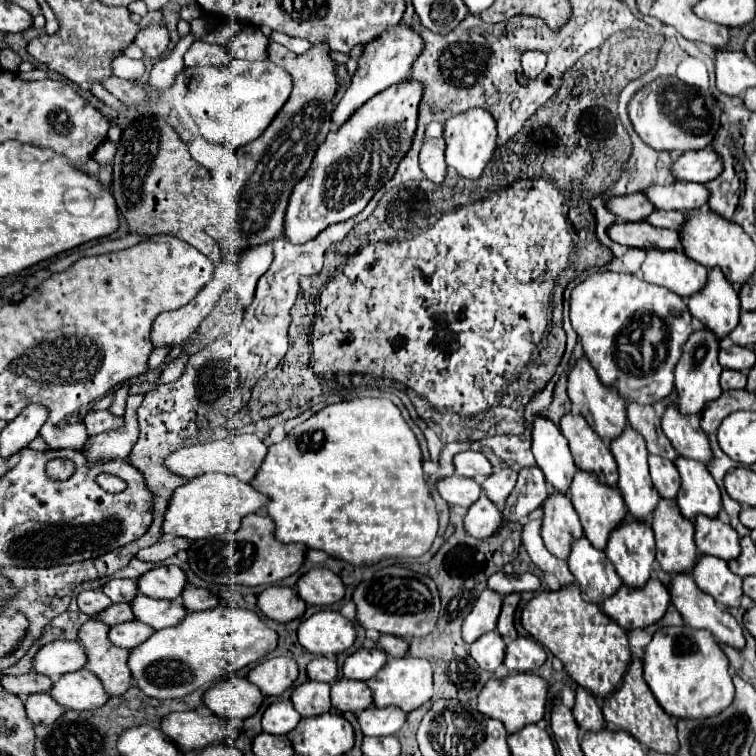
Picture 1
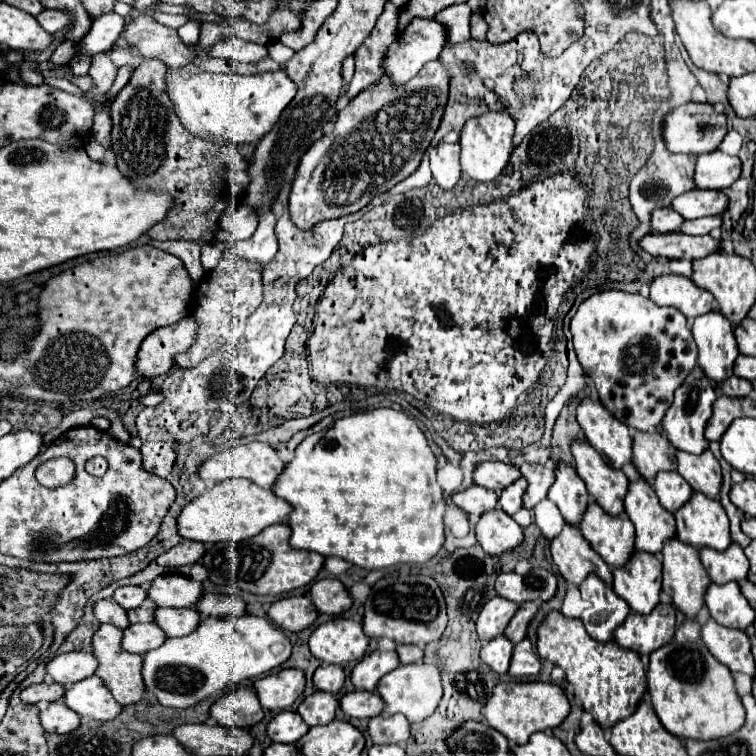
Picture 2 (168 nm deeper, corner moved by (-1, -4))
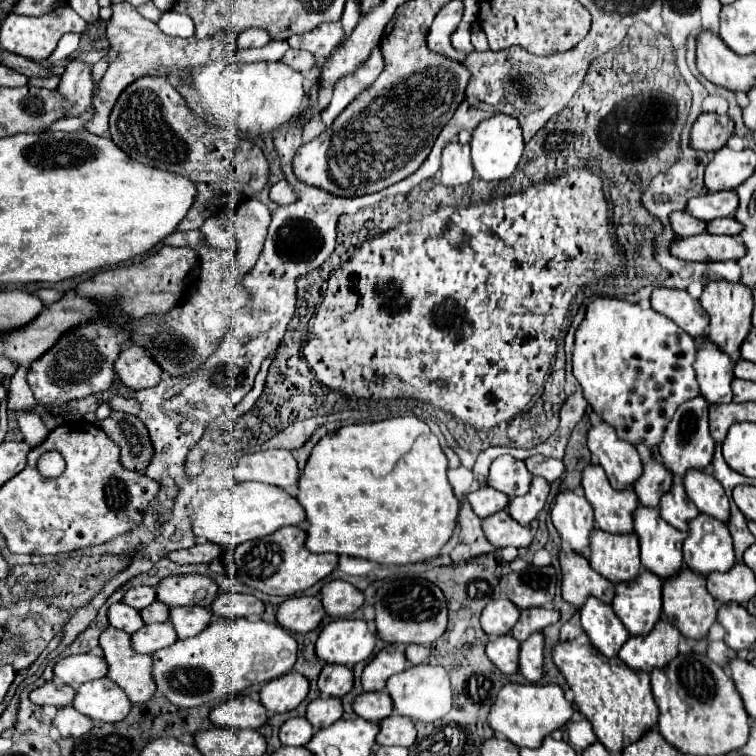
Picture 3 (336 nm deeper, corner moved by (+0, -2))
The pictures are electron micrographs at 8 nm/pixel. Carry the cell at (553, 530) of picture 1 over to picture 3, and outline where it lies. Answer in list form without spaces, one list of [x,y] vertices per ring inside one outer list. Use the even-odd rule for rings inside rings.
[[[562,552],[560,566],[562,566],[562,598],[576,610],[584,606],[588,596],[600,598],[606,604],[612,602],[614,584],[602,578],[584,556],[576,552]]]

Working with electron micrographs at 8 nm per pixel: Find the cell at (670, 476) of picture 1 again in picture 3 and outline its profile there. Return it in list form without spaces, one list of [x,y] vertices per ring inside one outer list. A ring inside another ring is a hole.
[[[674,484],[660,502],[660,516],[674,526],[680,532],[688,532],[688,522],[690,518],[696,518],[700,512],[696,510],[696,506],[692,506],[692,502],[686,496],[686,490],[682,484]]]

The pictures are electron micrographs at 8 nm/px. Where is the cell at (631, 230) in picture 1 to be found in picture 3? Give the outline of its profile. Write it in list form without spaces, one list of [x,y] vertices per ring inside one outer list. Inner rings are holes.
[[[700,234],[692,238],[678,238],[678,242],[672,244],[672,254],[688,262],[740,260],[746,254],[746,246],[734,236]]]

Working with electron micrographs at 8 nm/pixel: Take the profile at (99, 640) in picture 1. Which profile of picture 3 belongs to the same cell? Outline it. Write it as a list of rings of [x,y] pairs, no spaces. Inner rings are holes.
[[[112,626],[102,632],[100,648],[108,662],[108,678],[114,680],[134,704],[148,702],[156,692],[152,656],[134,652],[132,638]]]

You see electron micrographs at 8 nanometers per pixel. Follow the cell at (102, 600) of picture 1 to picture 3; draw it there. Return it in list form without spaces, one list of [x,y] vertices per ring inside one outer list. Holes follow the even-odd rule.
[[[118,602],[118,604],[110,606],[108,620],[110,620],[110,626],[114,626],[118,630],[124,630],[128,634],[138,632],[144,626],[144,620],[140,618],[140,612],[134,610],[134,608],[130,608],[124,602]]]

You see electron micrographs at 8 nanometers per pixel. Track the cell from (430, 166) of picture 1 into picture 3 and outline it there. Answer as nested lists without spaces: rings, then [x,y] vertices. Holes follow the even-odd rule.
[[[452,142],[442,152],[442,170],[440,182],[444,186],[468,184],[474,178],[474,166],[470,158],[470,146]]]

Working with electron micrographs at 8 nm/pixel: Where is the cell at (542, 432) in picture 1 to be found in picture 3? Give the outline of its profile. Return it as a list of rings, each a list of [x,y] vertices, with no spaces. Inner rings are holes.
[[[566,490],[556,496],[552,508],[552,522],[560,538],[568,542],[576,554],[586,554],[590,546],[590,534],[596,528],[592,506],[584,496]]]

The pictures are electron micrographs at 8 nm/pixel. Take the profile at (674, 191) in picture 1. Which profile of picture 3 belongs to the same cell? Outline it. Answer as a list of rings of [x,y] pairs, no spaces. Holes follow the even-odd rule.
[[[730,190],[730,192],[708,192],[704,196],[692,198],[686,206],[686,212],[698,220],[710,222],[714,218],[732,216],[736,212],[738,204],[740,204],[740,200],[738,200],[738,194],[734,190]]]

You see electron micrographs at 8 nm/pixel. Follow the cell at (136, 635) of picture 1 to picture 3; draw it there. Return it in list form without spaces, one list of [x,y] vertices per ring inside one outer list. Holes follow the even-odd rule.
[[[170,622],[146,624],[144,630],[132,634],[132,648],[142,654],[154,654],[160,648],[168,648],[178,640],[176,630]]]

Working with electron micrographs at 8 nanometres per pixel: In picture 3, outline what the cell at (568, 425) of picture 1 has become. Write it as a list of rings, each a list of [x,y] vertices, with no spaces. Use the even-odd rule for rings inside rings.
[[[586,466],[582,474],[582,488],[590,502],[596,526],[608,534],[630,534],[634,532],[634,512],[638,498],[632,490],[616,492],[600,466]]]

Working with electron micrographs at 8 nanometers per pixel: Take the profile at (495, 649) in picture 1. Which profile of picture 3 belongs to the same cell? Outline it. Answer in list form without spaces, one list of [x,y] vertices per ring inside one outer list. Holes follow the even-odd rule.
[[[512,634],[490,638],[490,642],[486,646],[488,658],[504,674],[516,674],[518,672],[518,652],[520,652],[520,642]]]

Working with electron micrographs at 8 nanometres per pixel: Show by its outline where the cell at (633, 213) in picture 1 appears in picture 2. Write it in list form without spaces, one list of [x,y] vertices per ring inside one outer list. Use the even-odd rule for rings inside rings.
[[[657,208],[653,210],[653,216],[651,216],[651,230],[657,234],[677,232],[681,222],[683,218],[673,208]]]

